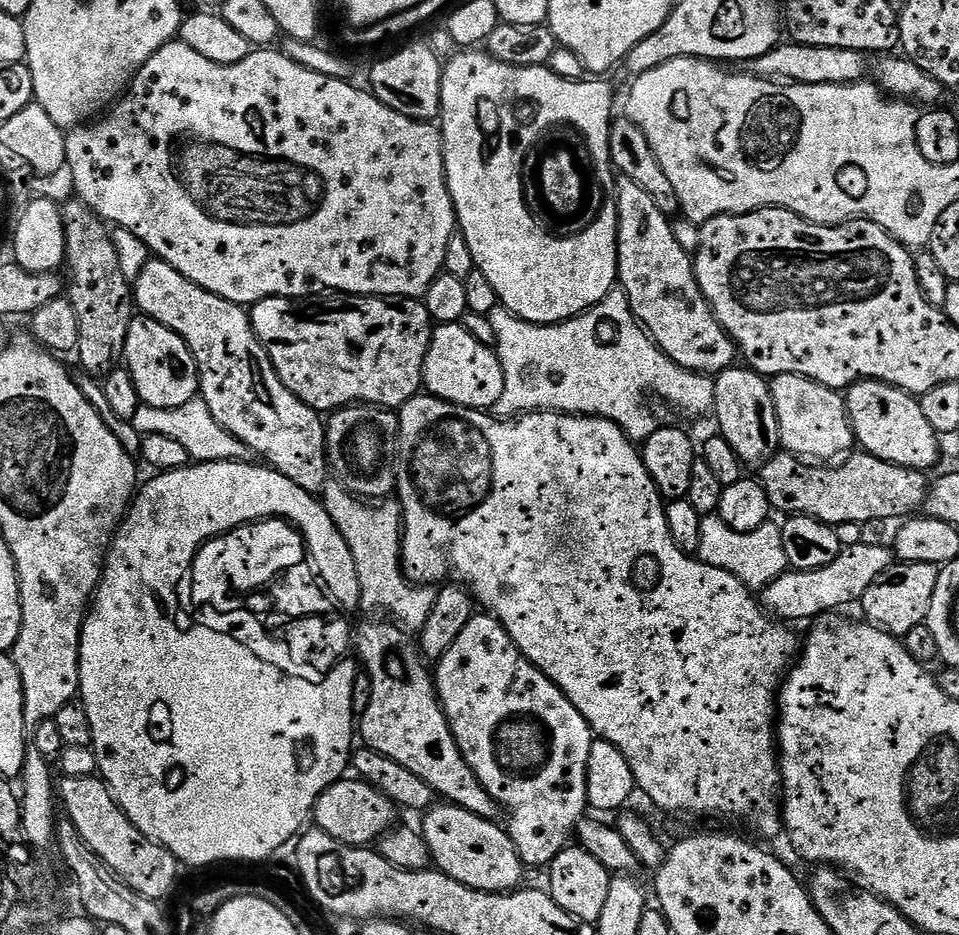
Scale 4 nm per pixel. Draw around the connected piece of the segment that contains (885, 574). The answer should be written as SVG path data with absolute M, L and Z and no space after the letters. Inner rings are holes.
M893 562L889 568L882 570L882 574L878 574L878 578L874 578L874 582L870 582L870 590L866 590L866 594L858 601L859 607L864 607L863 619L891 636L905 638L910 635L919 624L921 627L927 621L939 573L937 565L926 562Z

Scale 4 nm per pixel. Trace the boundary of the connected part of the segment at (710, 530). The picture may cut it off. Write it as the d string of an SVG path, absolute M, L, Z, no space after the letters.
M713 514L703 517L700 525L702 526L702 538L698 553L699 563L726 570L753 590L762 590L781 574L789 571L779 523L769 522L753 532L739 532L730 530L730 526L726 526L726 522L722 522L719 515Z

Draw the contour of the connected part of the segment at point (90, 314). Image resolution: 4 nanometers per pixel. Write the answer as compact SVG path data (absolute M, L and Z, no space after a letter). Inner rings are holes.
M79 198L61 207L60 217L66 238L66 268L72 271L72 281L66 284L66 299L74 306L74 314L78 314L78 346L75 355L80 356L80 364L85 373L97 378L109 376L115 372L124 359L126 334L130 330L130 322L134 318L134 288L126 278L122 278L122 270L118 270L118 254L112 241L109 225L97 216L94 210L87 208Z

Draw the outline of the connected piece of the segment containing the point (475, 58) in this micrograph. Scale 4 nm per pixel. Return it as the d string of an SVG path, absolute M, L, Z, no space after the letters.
M460 50L457 51L457 56L452 61L447 61L444 64L444 73L442 74L442 98L440 99L440 118L438 121L438 127L440 130L440 141L444 147L444 176L448 180L448 189L450 190L450 198L454 202L454 210L456 211L456 223L458 225L458 231L466 238L466 246L470 246L470 254L474 254L474 262L476 263L476 271L486 274L487 280L490 282L490 286L494 286L494 294L498 294L500 304L507 308L513 316L517 316L520 320L525 320L531 324L560 324L563 320L572 320L576 316L580 316L584 312L589 312L594 305L598 302L602 302L602 298L606 298L606 294L610 294L614 291L618 284L618 273L616 271L616 201L615 199L605 199L604 207L600 209L596 220L586 230L582 230L577 236L549 236L548 233L540 229L540 225L534 222L534 218L528 213L528 208L522 203L523 187L522 187L522 151L520 148L527 149L530 142L537 139L538 134L551 132L559 129L560 124L573 124L575 131L579 133L585 144L588 146L588 152L592 155L592 166L596 169L600 177L600 186L604 189L605 193L612 194L616 191L616 181L618 179L617 173L612 166L612 155L610 154L610 130L612 129L612 121L614 119L614 113L612 113L612 92L608 89L607 79L604 78L585 78L583 80L567 80L566 78L558 78L558 74L554 74L552 69L547 66L530 66L529 68L523 68L522 66L506 66L506 62L498 62L494 57L488 55L484 50Z

